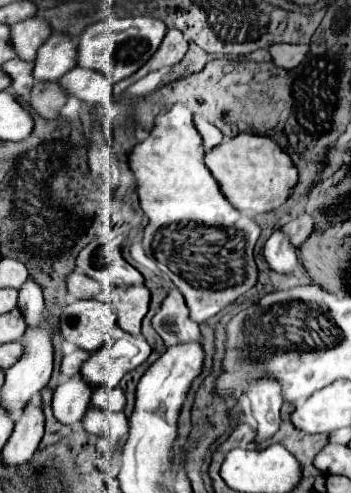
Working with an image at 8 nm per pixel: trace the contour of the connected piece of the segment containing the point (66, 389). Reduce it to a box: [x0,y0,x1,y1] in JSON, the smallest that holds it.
[53,375,91,425]

